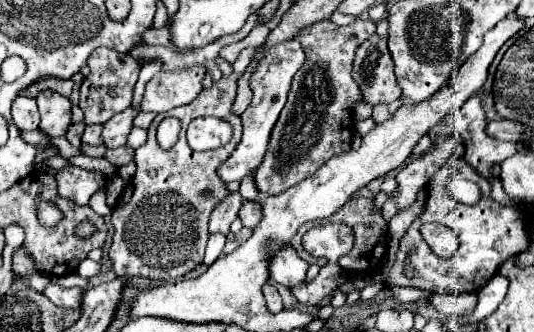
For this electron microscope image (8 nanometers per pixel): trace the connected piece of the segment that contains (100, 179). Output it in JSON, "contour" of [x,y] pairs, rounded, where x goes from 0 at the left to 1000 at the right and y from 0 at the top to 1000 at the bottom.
{"contour":[[[122,503],[107,515],[107,557],[110,557],[110,593],[133,599],[144,617],[163,617],[182,575],[197,569],[200,533],[185,515]]]}

